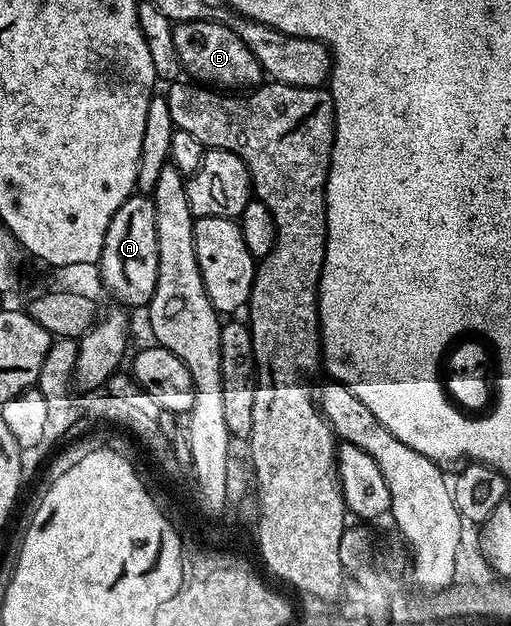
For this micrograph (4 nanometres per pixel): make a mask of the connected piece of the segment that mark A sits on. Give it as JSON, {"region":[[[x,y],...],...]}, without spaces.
{"region":[[[133,193],[114,213],[106,229],[104,248],[98,260],[100,279],[117,304],[125,308],[147,308],[158,281],[158,233],[154,221],[154,201],[147,194]]]}

